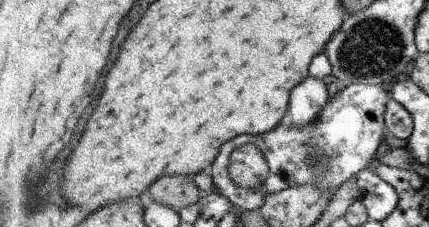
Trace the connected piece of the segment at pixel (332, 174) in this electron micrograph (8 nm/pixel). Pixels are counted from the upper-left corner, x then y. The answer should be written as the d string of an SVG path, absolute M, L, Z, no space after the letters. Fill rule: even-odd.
M350 84L328 102L313 124L309 123L305 128L279 125L262 136L245 134L237 137L225 145L211 170L216 184L215 192L226 196L243 211L261 210L268 194L308 182L312 182L319 190L329 190L333 195L347 179L355 180L357 173L365 170L372 158L377 156L386 131L384 117L390 100L391 95L386 87ZM251 144L260 148L269 168L267 179L257 189L239 187L229 173L233 153L239 147Z

